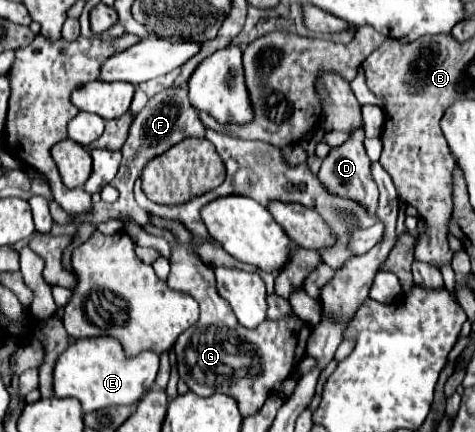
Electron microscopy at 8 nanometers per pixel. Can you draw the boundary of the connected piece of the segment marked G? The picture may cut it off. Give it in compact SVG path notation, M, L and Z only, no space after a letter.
M150 216L150 224L172 232L176 238L176 246L172 246L170 254L172 270L166 280L168 286L172 290L190 294L200 304L200 320L182 332L174 346L180 378L198 396L212 396L222 392L238 400L242 416L256 414L264 400L272 394L274 384L284 382L304 358L312 332L310 326L294 312L290 312L280 320L266 318L262 324L258 324L258 328L242 328L230 304L226 304L226 300L222 300L216 290L214 268L206 264L198 254L198 248L206 242L214 246L220 244L214 238L198 240L198 236L190 236L190 230L182 228L182 224L174 224L174 220L160 220L160 216Z

